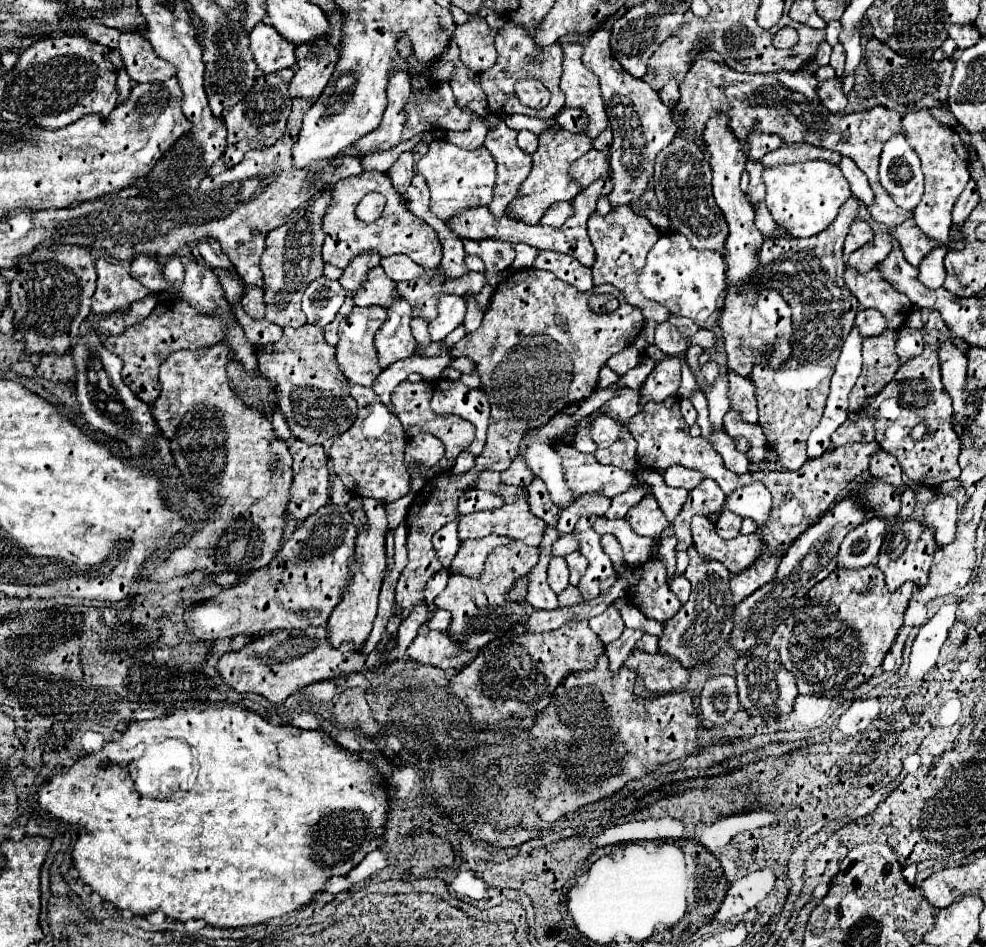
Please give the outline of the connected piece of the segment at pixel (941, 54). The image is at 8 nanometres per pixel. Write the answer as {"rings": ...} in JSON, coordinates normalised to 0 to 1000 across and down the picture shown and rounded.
{"rings":[[[960,41],[960,43],[956,43],[956,48],[954,48],[952,52],[948,52],[946,62],[954,64],[954,62],[960,62],[960,60],[967,60],[969,54],[971,54],[971,48],[969,48],[965,41]]]}

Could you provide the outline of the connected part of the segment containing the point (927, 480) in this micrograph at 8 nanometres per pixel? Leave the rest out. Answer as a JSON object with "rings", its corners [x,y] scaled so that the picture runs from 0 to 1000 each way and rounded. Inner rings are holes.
{"rings":[[[944,328],[942,339],[936,345],[938,369],[932,377],[916,383],[906,402],[902,402],[894,415],[887,417],[885,426],[877,432],[879,438],[887,438],[887,455],[891,470],[910,483],[916,499],[928,512],[952,514],[958,508],[971,506],[975,502],[973,495],[973,476],[975,466],[965,451],[965,419],[954,407],[954,392],[952,392],[952,364],[958,358],[966,357],[965,350],[956,341],[952,328]],[[938,449],[938,457],[926,457],[926,451]]]}

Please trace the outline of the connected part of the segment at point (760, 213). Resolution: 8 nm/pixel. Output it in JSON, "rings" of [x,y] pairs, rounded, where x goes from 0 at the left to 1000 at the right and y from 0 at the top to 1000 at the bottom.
{"rings":[[[776,214],[772,216],[766,216],[766,238],[770,240],[770,244],[776,248],[776,250],[784,250],[786,248],[786,233],[778,227],[778,219]]]}

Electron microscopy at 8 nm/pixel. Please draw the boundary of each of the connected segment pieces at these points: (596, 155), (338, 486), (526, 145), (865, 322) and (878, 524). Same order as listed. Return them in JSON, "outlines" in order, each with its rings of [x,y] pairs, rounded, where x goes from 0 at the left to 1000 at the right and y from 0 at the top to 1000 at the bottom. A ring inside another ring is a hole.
{"outlines":[[[[599,157],[595,159],[591,166],[587,166],[585,170],[579,172],[579,189],[583,193],[587,193],[591,200],[595,200],[599,193],[603,193],[605,189],[618,187],[618,172],[616,172],[616,164],[612,159]]],[[[338,502],[338,508],[336,508],[336,531],[338,533],[350,533],[358,523],[350,516],[350,512],[344,508],[342,502]]],[[[526,138],[526,155],[532,159],[532,162],[543,162],[545,153],[547,153],[547,147],[543,140],[539,138]]],[[[877,326],[877,328],[871,328],[871,331],[869,331],[867,343],[869,343],[873,356],[883,356],[883,354],[896,352],[900,339],[898,339],[896,333],[889,331],[887,326]]],[[[885,546],[875,554],[871,554],[869,559],[865,559],[851,578],[849,601],[863,603],[883,597],[894,580],[896,565],[898,565],[898,550],[891,546]]]]}

